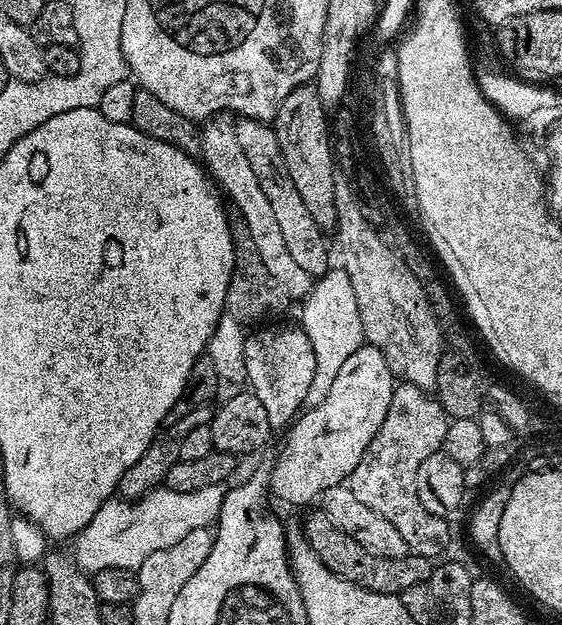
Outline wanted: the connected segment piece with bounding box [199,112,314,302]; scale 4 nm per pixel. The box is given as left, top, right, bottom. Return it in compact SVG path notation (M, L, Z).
M217 112L209 120L203 121L199 135L199 155L202 157L203 165L206 167L209 177L215 181L222 192L224 190L228 194L233 206L240 211L240 216L244 219L242 228L254 240L263 265L286 290L288 297L293 301L303 301L312 290L314 277L306 274L306 270L302 270L302 266L298 266L298 261L290 255L290 246L286 246L286 242L282 238L270 201L266 199L266 194L250 166L250 161L246 159L246 150L242 150L242 145L238 142L233 113Z

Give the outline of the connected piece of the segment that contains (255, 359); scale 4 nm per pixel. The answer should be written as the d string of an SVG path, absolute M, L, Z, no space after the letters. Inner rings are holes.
M274 322L255 329L244 344L245 381L266 409L274 432L283 431L301 411L307 401L311 379L314 378L314 348L303 327Z

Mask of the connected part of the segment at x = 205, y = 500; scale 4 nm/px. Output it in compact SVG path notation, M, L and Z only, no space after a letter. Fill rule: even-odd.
M224 484L205 486L202 490L179 492L159 486L139 499L113 498L90 518L88 525L74 537L74 559L86 573L106 570L110 566L139 570L154 550L166 550L190 534L190 530L212 528L220 519L226 488Z

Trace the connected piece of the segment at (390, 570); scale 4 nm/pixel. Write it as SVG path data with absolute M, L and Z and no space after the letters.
M313 510L305 518L302 535L308 540L308 545L314 550L314 554L318 554L320 561L335 576L354 582L368 592L399 596L400 593L410 590L410 586L418 586L418 582L426 582L434 567L433 561L424 556L409 554L402 558L386 558L378 554L370 554L366 546L354 542L350 534L338 530L330 522L330 518L326 518L326 514L319 510Z

